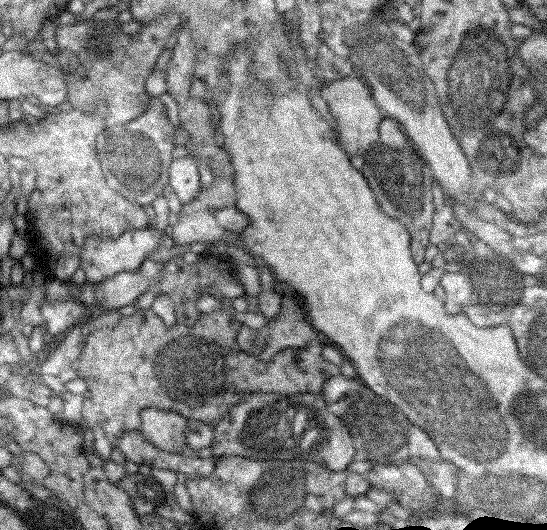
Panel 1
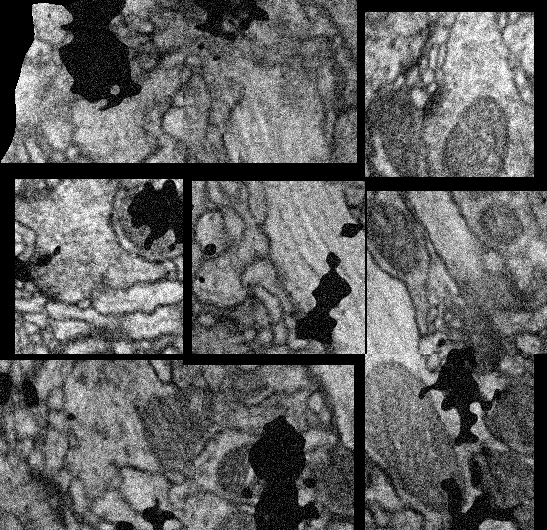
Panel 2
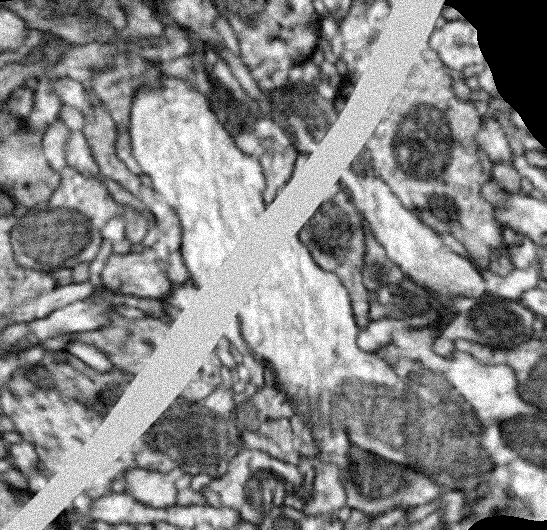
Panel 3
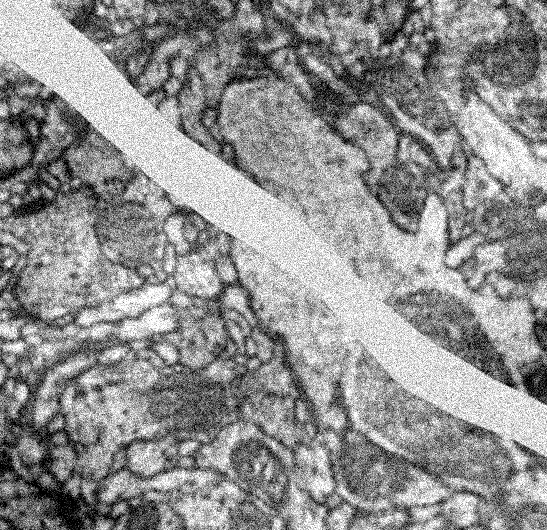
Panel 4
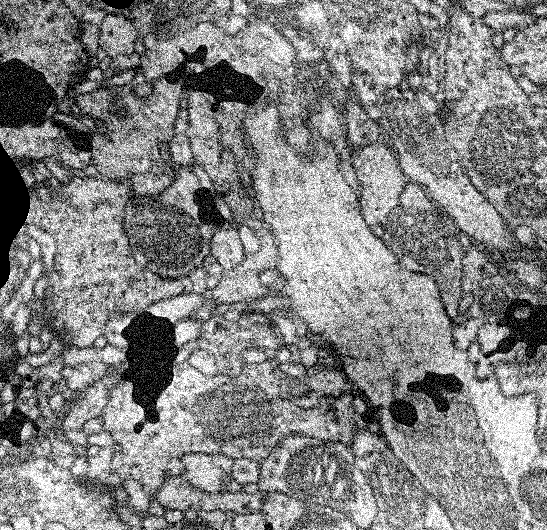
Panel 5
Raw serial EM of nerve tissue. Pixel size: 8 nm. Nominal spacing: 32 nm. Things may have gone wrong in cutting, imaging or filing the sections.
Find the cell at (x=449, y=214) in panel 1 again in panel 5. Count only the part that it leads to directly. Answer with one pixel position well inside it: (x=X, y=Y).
(x=477, y=267)

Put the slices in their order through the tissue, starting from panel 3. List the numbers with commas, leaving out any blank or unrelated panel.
3, 4, 2, 5, 1

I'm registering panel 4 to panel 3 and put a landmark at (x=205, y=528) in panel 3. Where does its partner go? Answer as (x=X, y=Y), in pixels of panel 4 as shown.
(x=188, y=488)

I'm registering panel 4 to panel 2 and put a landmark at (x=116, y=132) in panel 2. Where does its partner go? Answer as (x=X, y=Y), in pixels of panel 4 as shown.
(x=104, y=166)

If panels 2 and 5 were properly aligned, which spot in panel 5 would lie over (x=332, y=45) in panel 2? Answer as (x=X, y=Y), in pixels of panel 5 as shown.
(x=319, y=71)

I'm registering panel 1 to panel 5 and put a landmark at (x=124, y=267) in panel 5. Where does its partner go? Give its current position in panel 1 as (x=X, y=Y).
(x=98, y=190)

